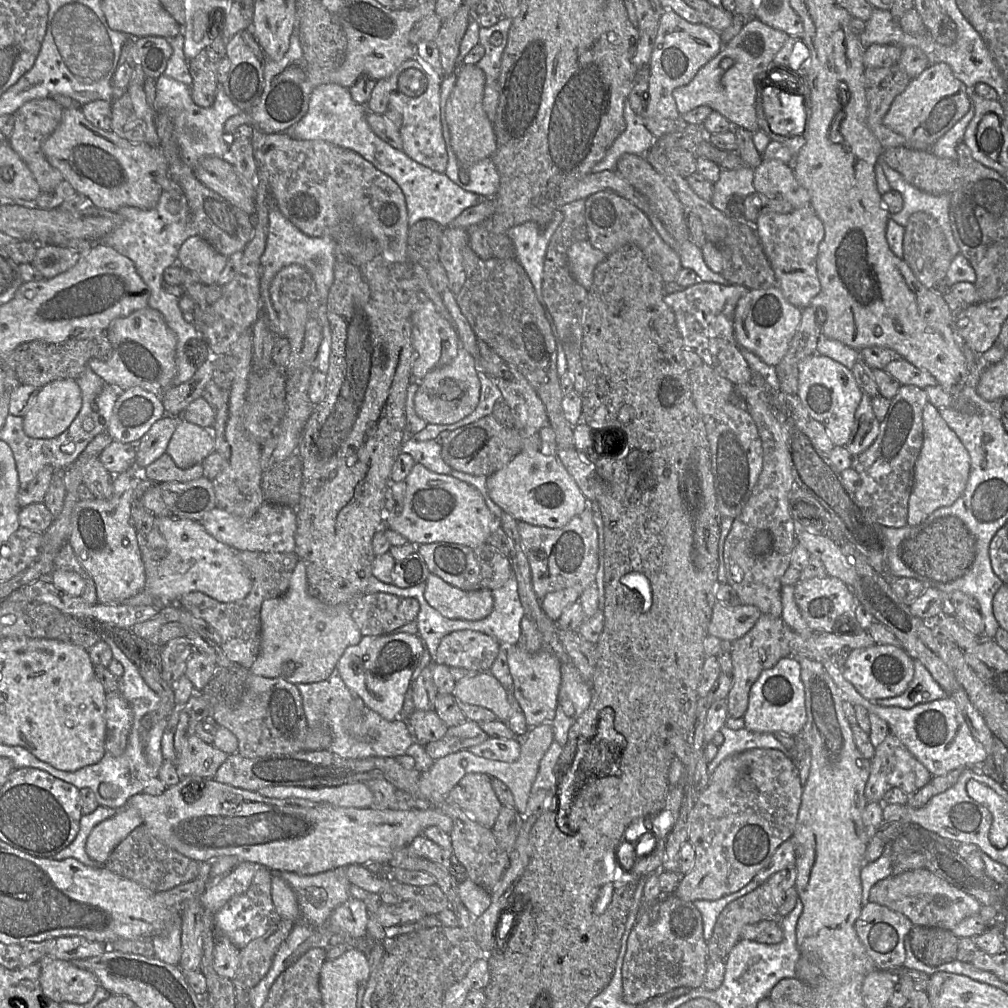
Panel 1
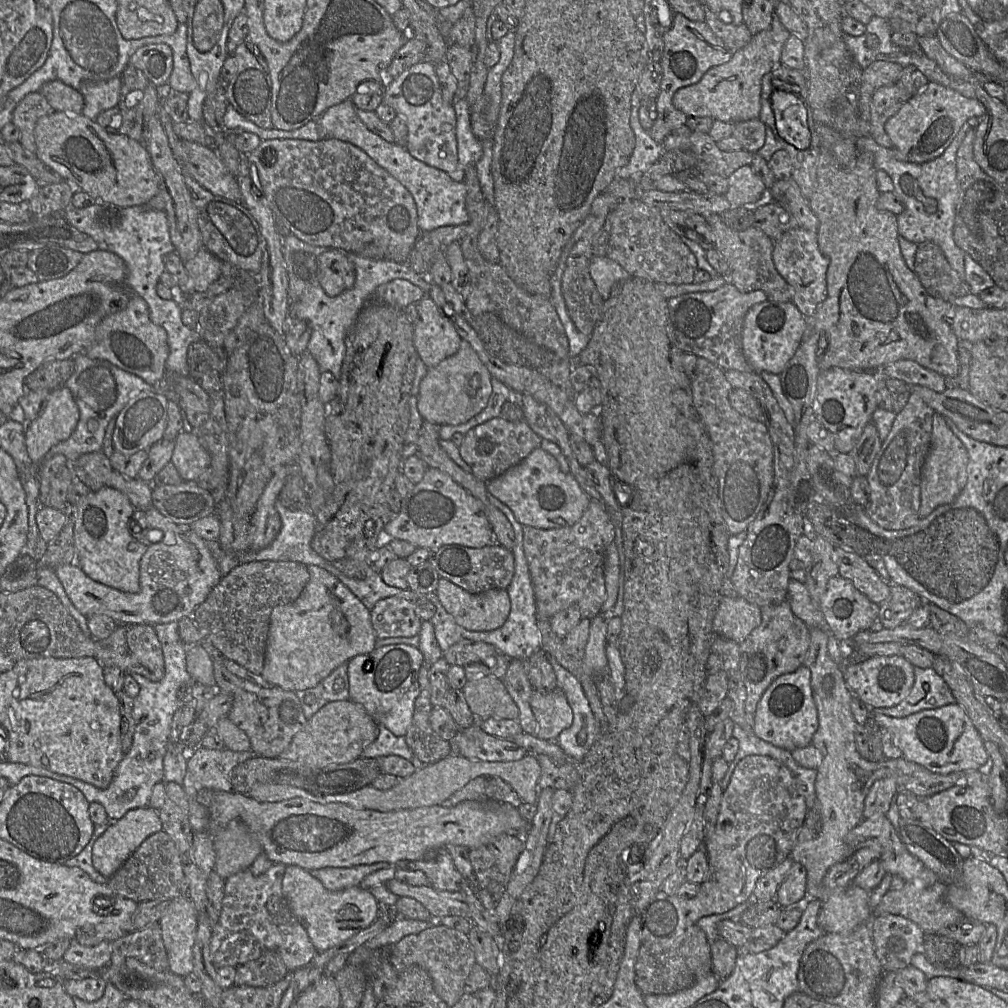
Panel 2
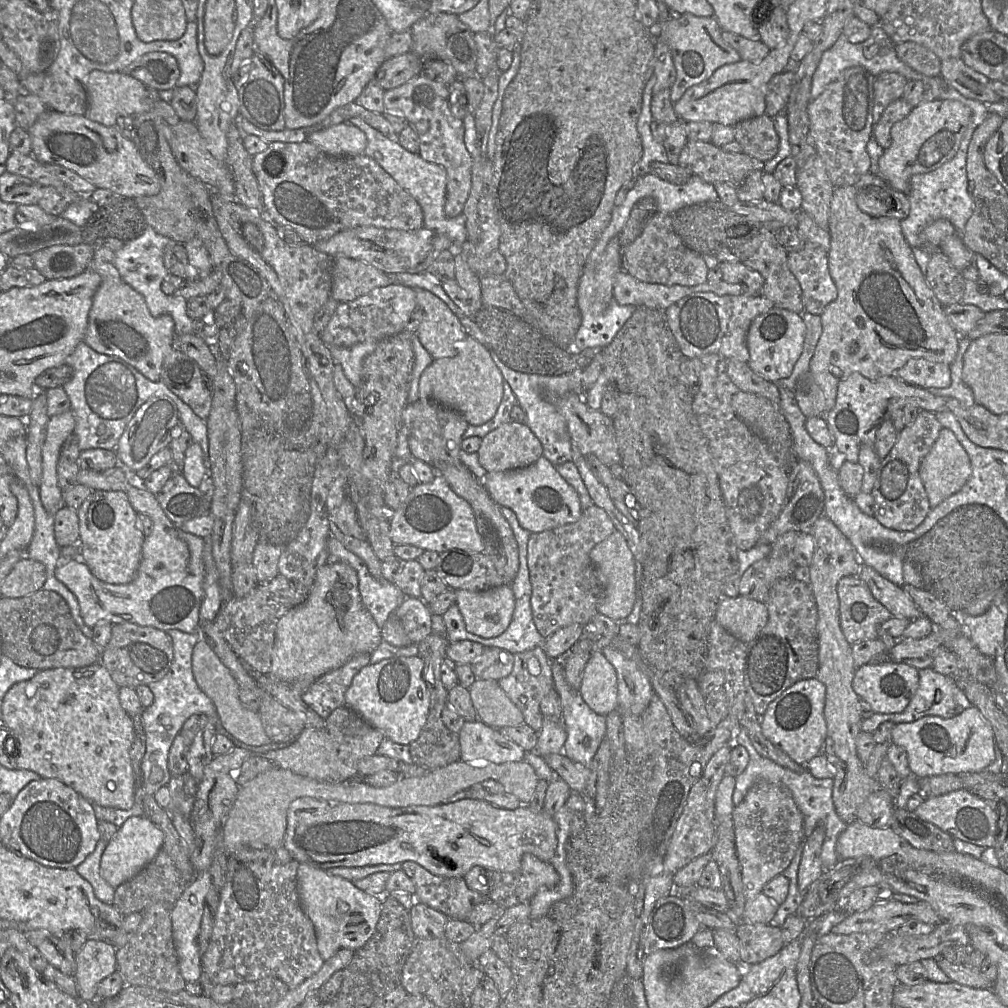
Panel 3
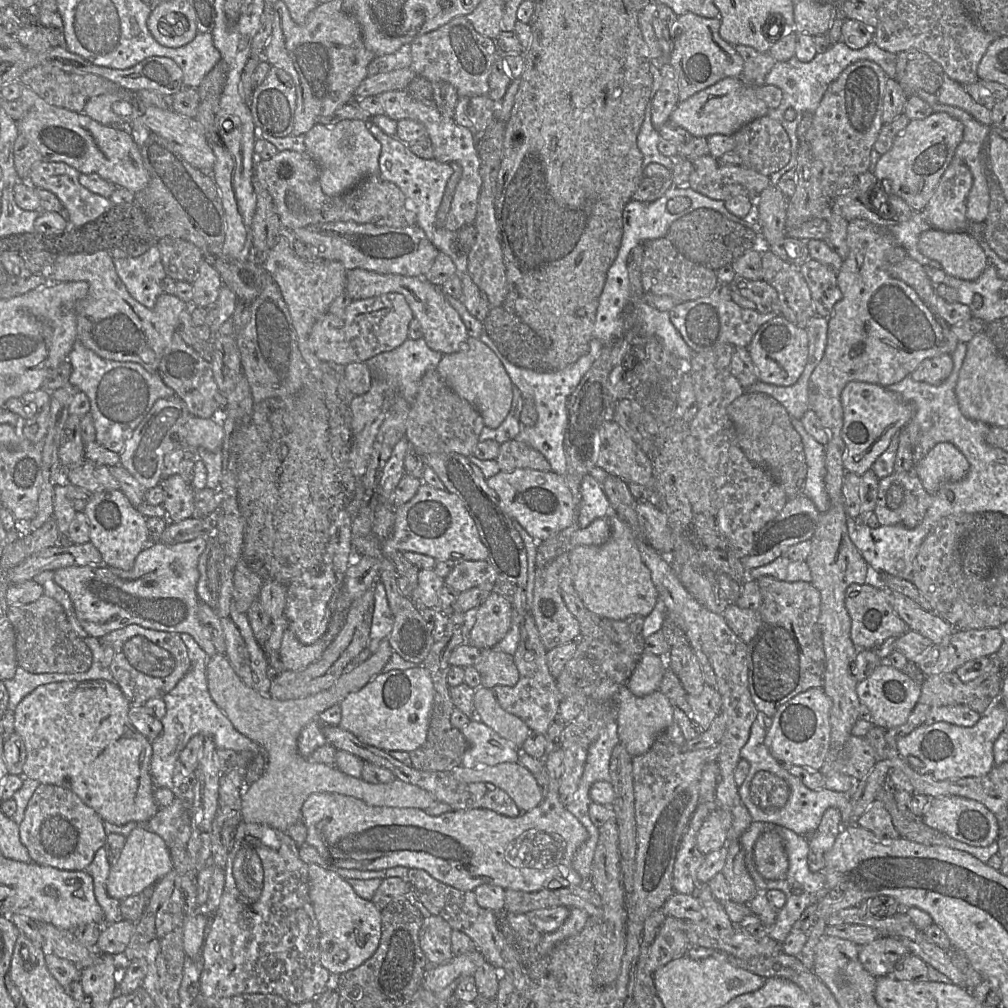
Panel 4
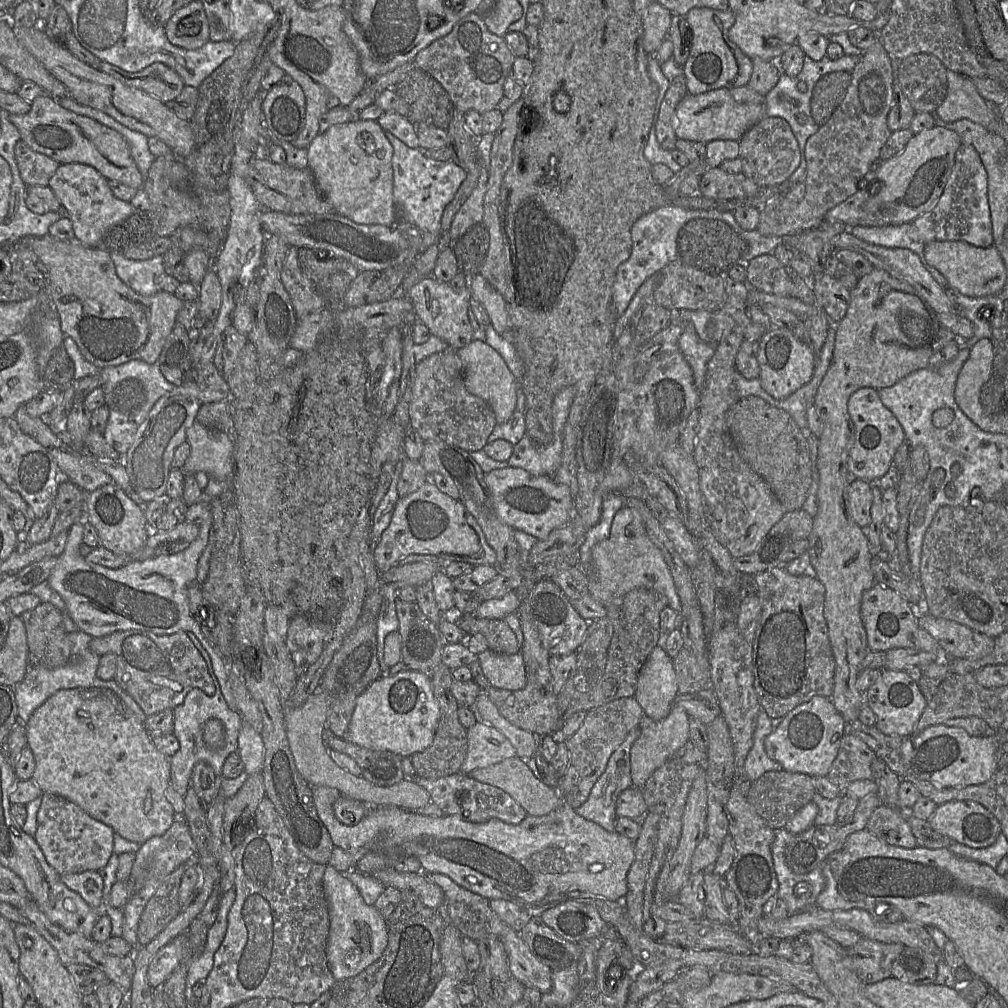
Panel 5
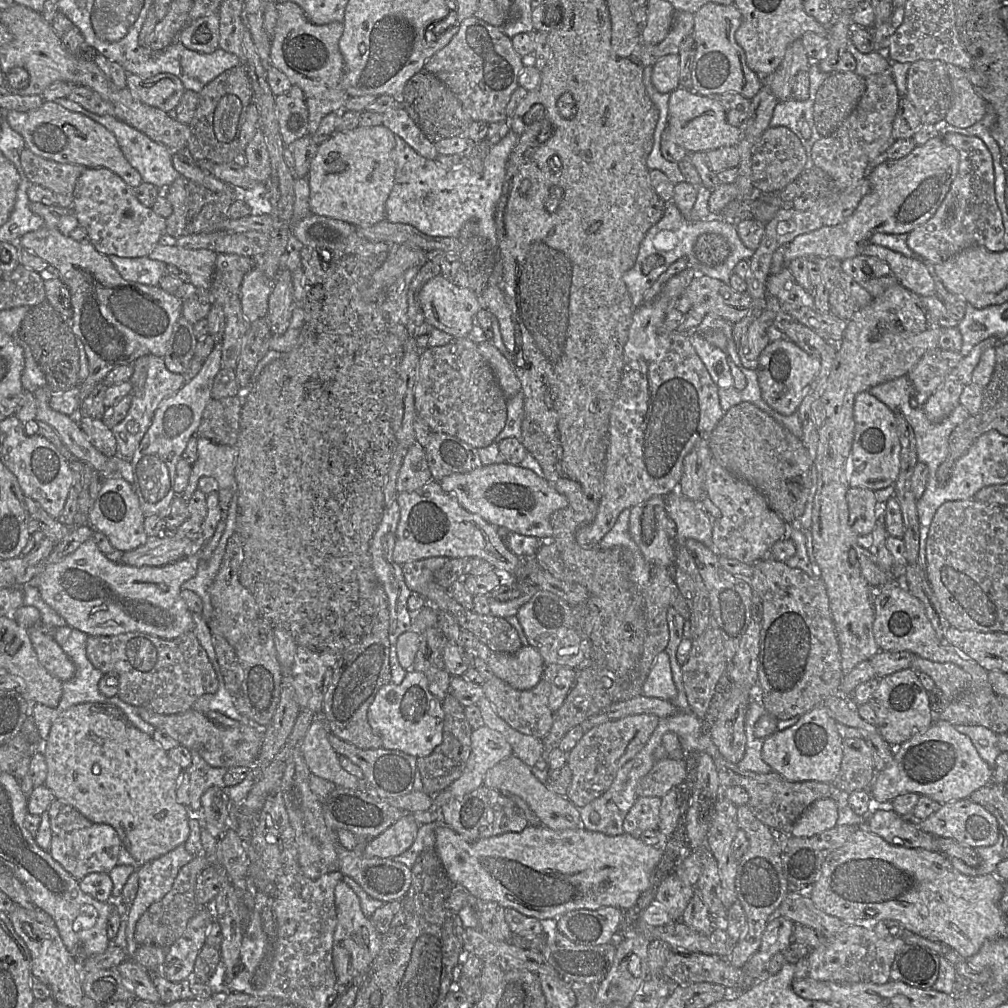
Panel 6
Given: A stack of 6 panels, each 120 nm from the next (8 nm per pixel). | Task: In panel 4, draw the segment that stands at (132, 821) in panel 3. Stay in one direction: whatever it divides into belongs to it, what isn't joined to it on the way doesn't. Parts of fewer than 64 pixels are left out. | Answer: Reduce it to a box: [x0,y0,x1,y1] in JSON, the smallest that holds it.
[107,825,173,901]

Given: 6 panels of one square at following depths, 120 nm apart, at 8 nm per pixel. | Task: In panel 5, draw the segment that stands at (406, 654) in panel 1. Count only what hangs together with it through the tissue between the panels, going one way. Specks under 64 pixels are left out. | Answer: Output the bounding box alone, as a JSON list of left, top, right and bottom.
[343,670,439,757]

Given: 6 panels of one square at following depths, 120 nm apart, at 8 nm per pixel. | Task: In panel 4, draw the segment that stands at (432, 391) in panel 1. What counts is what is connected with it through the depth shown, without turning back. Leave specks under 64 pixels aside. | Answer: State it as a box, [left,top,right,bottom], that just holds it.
[436,337,513,428]

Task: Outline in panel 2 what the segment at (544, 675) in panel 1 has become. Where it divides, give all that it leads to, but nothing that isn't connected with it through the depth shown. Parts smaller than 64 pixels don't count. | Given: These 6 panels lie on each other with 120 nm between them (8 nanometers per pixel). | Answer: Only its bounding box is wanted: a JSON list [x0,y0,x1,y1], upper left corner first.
[530,688,573,741]

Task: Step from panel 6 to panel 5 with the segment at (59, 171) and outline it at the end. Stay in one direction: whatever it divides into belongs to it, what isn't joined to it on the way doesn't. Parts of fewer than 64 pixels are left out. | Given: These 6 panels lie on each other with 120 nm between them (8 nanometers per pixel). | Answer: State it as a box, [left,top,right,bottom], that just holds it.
[15,140,60,186]

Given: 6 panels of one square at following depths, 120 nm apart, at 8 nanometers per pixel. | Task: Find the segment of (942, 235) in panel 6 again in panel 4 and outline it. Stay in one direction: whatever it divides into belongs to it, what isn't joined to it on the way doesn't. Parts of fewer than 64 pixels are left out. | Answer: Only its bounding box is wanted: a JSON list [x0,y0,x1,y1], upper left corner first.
[923,157,973,232]

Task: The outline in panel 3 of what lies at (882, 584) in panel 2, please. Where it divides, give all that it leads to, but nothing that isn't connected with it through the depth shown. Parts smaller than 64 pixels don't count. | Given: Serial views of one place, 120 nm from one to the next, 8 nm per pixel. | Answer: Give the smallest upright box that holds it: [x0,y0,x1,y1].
[857,564,922,621]

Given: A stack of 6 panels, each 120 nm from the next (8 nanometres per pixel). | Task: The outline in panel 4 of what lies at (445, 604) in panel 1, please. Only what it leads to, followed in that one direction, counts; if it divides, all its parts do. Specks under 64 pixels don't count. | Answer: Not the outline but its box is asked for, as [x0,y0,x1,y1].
[469,591,512,649]

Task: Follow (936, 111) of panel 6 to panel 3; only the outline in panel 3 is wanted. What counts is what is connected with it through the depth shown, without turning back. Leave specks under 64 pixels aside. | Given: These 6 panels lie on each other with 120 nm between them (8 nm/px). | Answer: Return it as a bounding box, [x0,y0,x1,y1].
[895,42,941,77]

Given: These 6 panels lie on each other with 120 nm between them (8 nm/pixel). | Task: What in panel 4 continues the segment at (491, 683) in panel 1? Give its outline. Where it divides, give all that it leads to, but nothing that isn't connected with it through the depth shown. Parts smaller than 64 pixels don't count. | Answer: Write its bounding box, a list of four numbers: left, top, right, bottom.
[474,686,531,749]

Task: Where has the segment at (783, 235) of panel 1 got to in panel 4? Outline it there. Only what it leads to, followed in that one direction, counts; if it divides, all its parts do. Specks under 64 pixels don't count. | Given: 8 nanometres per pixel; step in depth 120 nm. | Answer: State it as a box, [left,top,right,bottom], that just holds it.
[799,258,842,319]

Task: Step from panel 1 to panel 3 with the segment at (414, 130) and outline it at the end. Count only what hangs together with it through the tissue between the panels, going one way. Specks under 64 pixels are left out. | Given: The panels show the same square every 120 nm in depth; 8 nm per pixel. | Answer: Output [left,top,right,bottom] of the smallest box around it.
[383,74,473,218]

